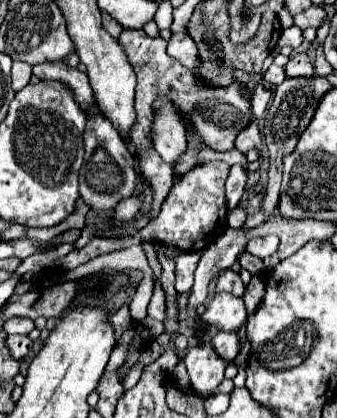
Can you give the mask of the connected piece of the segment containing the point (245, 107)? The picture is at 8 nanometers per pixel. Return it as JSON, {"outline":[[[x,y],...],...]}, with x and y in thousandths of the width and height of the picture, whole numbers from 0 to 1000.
{"outline":[[[365,69],[353,89],[359,108],[371,112],[371,127],[383,136],[383,151],[407,179],[407,227],[401,227],[401,266],[407,266],[407,299],[395,304],[395,342],[407,352],[407,380],[412,380],[412,414],[442,433],[454,457],[454,486],[442,500],[442,529],[454,529],[478,490],[513,445],[516,419],[501,392],[490,390],[466,361],[454,356],[448,337],[448,251],[466,237],[466,222],[490,222],[519,242],[525,266],[537,280],[561,294],[573,294],[579,313],[602,328],[608,347],[644,356],[644,361],[680,361],[697,352],[697,328],[745,294],[745,237],[721,232],[721,213],[709,199],[691,199],[668,213],[632,213],[585,199],[591,189],[579,175],[567,175],[555,160],[543,160],[531,146],[507,141],[490,127],[496,98],[478,89],[442,89],[424,69]]]}

